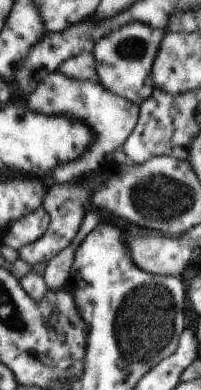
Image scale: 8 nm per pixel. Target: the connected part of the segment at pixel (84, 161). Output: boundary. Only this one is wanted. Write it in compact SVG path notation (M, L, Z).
M57 71L45 77L35 91L27 95L26 99L25 107L33 112L47 113L47 115L71 115L73 118L79 117L85 123L89 123L97 133L97 145L93 143L89 153L85 153L85 157L81 157L75 163L57 165L57 169L52 171L51 175L57 183L77 181L85 173L92 172L95 167L99 167L107 155L111 155L121 145L125 144L125 141L133 132L134 126L137 125L140 115L139 104L132 103L104 89L99 82L68 79Z

